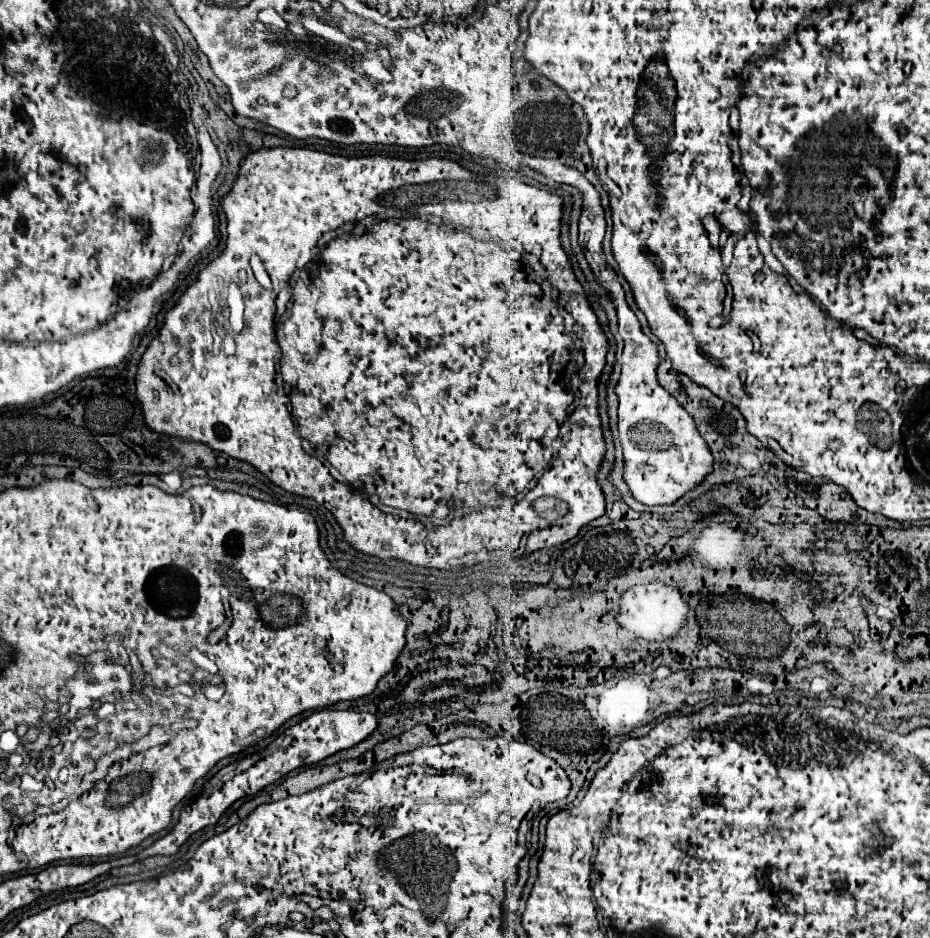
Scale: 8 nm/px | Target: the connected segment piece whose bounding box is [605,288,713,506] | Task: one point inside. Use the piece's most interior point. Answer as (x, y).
(663, 455)

